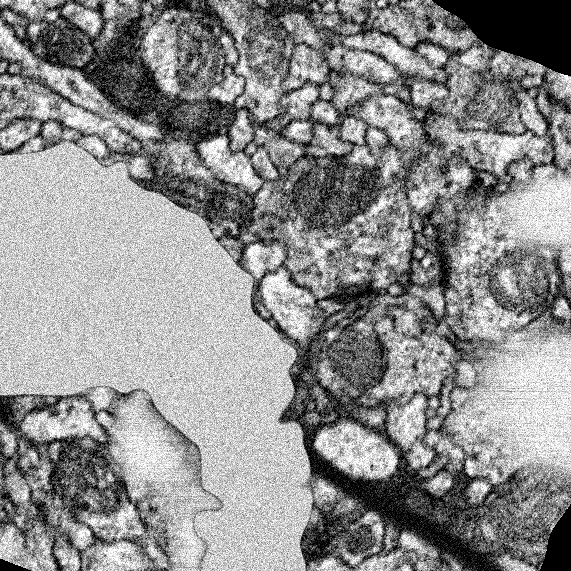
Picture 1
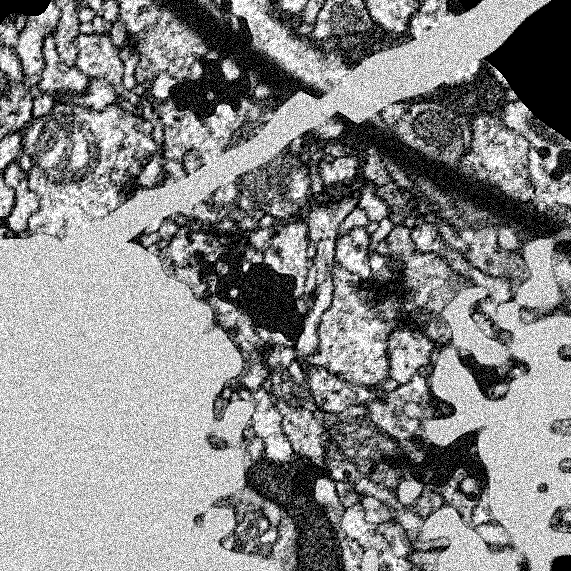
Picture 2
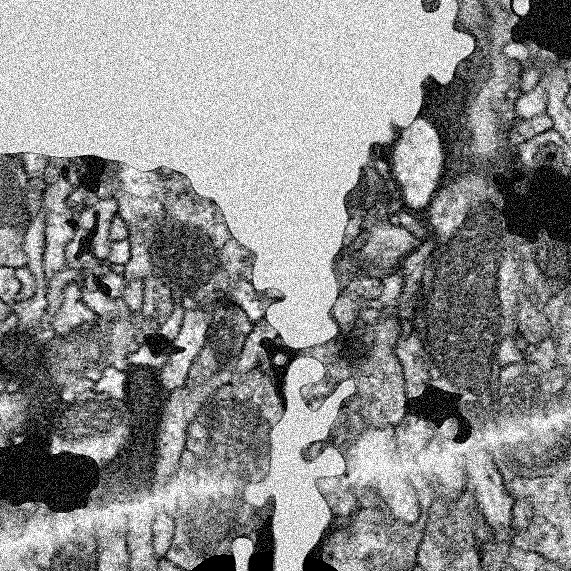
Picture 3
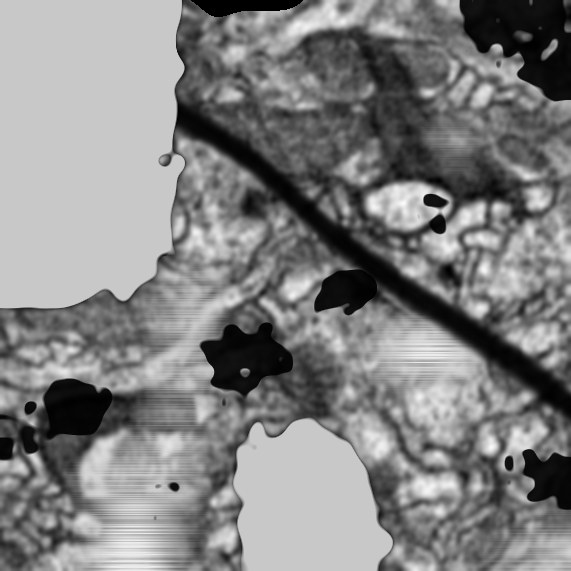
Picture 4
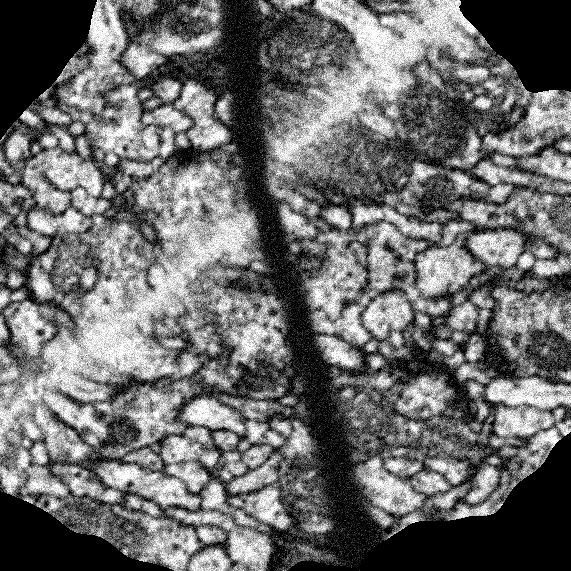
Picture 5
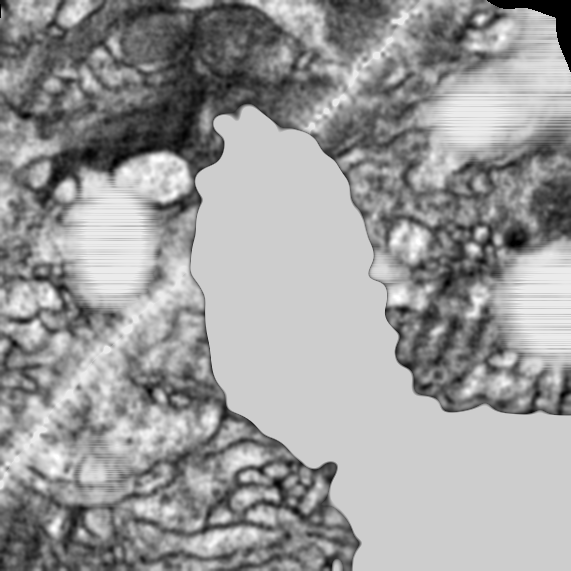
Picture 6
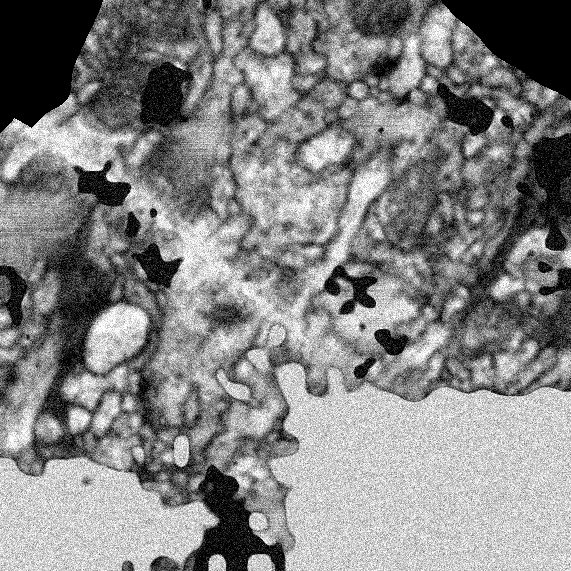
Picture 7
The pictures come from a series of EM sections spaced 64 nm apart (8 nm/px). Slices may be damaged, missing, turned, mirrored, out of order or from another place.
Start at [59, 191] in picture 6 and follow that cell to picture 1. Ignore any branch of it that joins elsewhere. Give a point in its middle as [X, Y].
[442, 483]

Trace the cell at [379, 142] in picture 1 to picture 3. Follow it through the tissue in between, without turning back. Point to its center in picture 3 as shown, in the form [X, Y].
[117, 231]

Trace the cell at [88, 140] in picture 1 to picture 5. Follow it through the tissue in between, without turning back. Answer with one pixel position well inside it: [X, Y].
[402, 468]

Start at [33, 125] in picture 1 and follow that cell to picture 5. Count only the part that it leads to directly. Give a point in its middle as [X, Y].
[485, 480]

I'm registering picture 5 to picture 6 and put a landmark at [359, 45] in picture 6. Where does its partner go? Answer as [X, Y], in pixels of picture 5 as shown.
[418, 120]

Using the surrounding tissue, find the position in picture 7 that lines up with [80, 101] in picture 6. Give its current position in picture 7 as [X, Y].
[11, 355]

